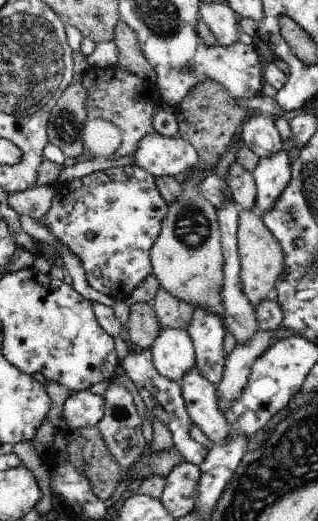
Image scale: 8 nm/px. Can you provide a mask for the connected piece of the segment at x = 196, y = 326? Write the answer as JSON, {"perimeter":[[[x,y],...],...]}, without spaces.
{"perimeter":[[[195,307],[194,318],[187,331],[195,345],[196,369],[217,385],[222,380],[227,358],[223,347],[227,333],[223,318],[210,309]]]}

